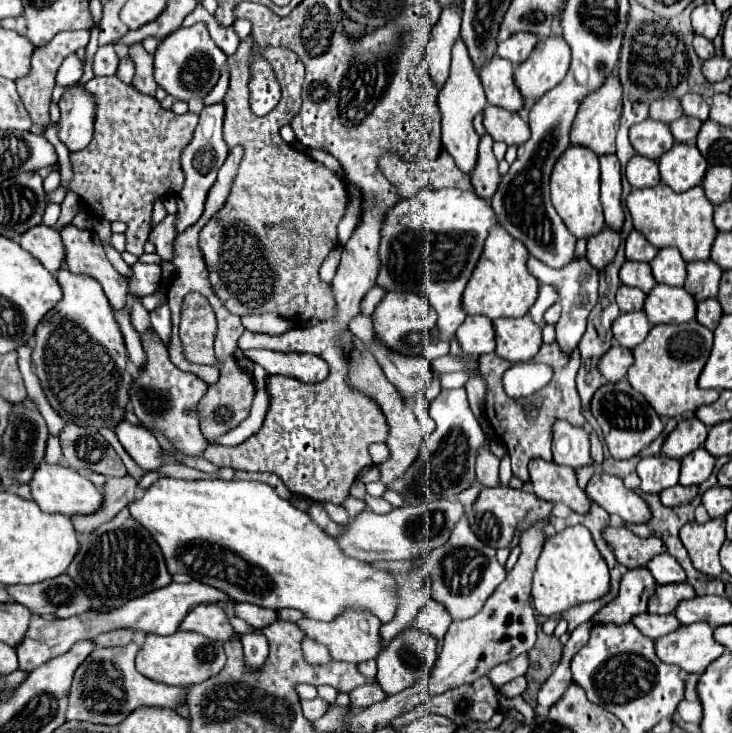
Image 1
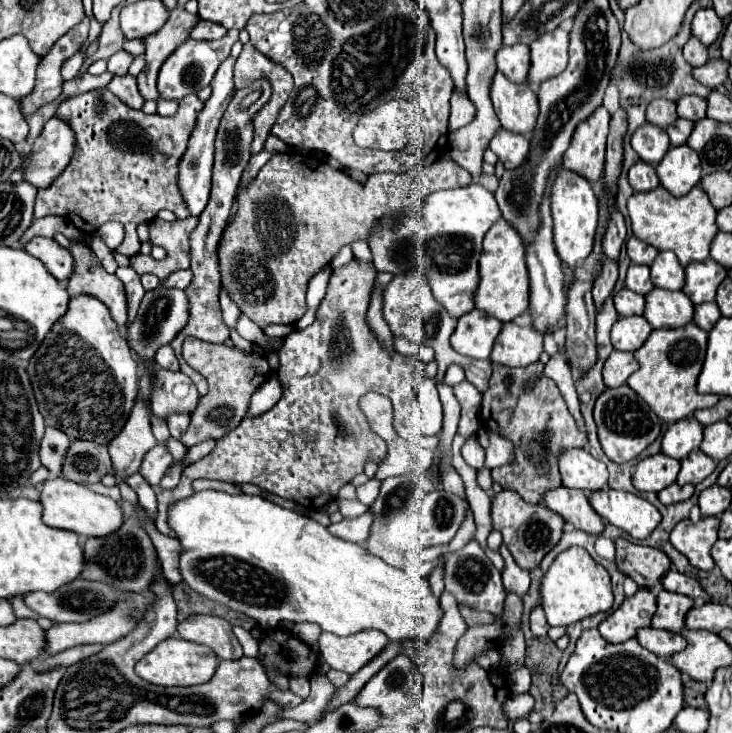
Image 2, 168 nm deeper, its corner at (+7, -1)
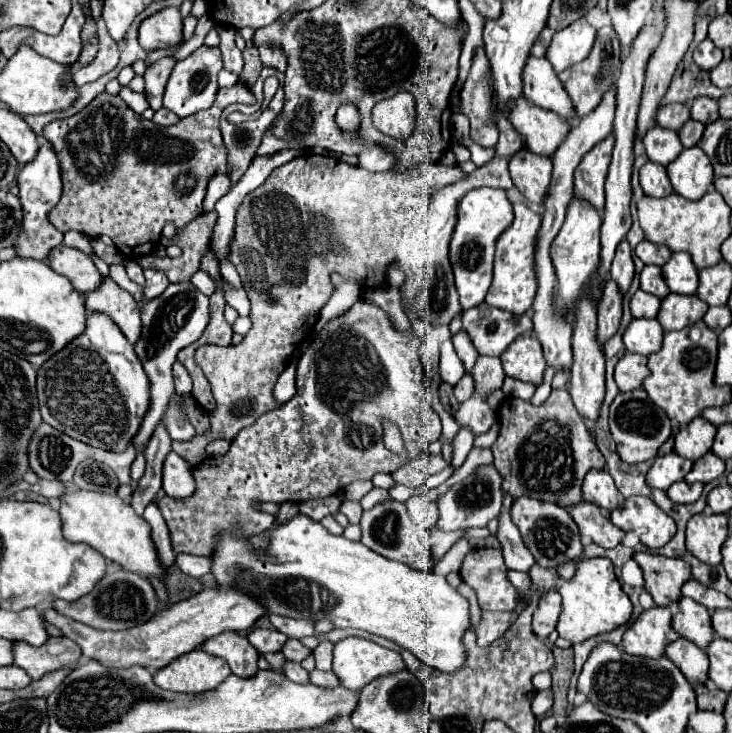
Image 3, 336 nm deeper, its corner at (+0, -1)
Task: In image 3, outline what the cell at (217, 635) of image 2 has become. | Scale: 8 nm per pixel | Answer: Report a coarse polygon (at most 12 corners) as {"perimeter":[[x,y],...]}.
{"perimeter":[[235,633],[209,637],[203,651],[223,657],[239,677],[257,673],[259,653]]}

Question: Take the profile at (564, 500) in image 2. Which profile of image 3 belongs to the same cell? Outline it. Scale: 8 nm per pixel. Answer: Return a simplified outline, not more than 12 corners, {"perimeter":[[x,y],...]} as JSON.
{"perimeter":[[595,503],[569,509],[583,537],[617,547],[623,531]]}

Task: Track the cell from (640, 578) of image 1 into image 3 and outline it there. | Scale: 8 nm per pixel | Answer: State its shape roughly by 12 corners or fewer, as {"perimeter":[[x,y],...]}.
{"perimeter":[[669,607],[645,609],[625,631],[631,655],[663,657],[679,635]]}

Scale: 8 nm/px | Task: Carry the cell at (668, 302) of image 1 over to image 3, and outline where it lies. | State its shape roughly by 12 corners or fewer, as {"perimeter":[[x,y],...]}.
{"perimeter":[[669,293],[657,321],[665,331],[697,323],[707,311],[697,295]]}

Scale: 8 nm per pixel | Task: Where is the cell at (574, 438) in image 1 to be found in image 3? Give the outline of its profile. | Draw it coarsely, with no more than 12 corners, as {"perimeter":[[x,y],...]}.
{"perimeter":[[607,469],[583,479],[583,499],[611,511],[619,491]]}

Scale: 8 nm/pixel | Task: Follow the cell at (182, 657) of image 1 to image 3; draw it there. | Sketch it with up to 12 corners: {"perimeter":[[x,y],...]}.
{"perimeter":[[201,649],[153,673],[167,691],[201,693],[231,675],[227,663]]}

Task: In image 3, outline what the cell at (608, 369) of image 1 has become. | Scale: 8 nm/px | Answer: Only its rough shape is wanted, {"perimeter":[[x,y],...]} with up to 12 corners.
{"perimeter":[[629,353],[615,367],[619,391],[639,389],[647,357]]}

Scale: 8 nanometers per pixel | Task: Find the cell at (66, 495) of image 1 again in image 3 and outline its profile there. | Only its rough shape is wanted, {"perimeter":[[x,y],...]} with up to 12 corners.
{"perimeter":[[117,495],[59,497],[63,537],[161,575],[149,525]]}

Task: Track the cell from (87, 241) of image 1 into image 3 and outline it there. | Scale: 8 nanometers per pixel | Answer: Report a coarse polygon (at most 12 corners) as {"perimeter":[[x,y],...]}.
{"perimeter":[[111,277],[85,295],[87,311],[111,315],[129,343],[139,339],[139,303]]}

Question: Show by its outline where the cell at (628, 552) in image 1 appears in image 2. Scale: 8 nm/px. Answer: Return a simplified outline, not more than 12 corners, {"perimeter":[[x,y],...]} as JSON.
{"perimeter":[[616,539],[616,565],[652,589],[672,567],[660,549]]}

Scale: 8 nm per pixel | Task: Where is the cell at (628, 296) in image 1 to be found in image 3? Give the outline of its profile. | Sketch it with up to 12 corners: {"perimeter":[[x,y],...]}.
{"perimeter":[[635,291],[629,309],[635,319],[653,319],[659,299],[645,291]]}

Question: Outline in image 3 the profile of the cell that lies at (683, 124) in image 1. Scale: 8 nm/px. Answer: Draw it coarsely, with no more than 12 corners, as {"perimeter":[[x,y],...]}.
{"perimeter":[[689,119],[679,129],[683,147],[697,145],[703,123]]}

